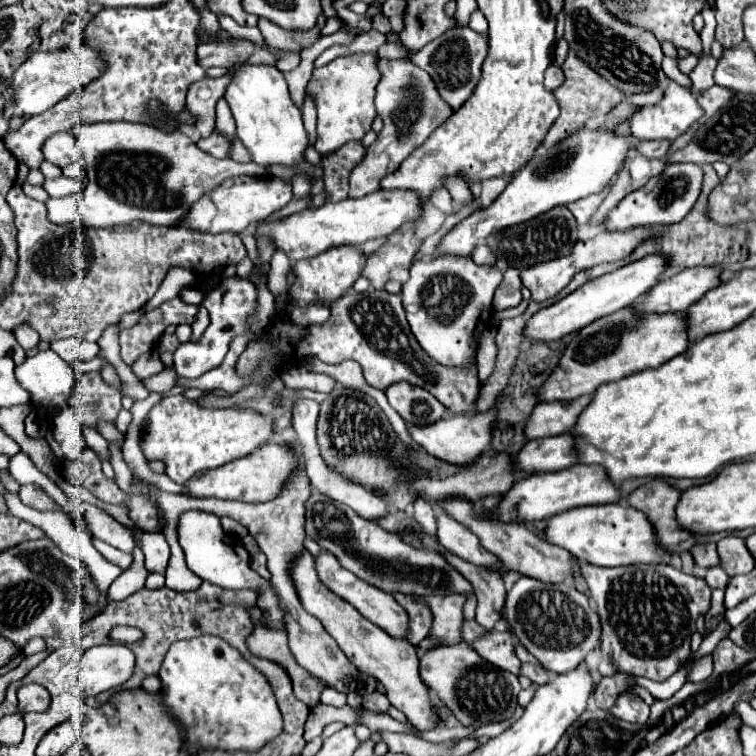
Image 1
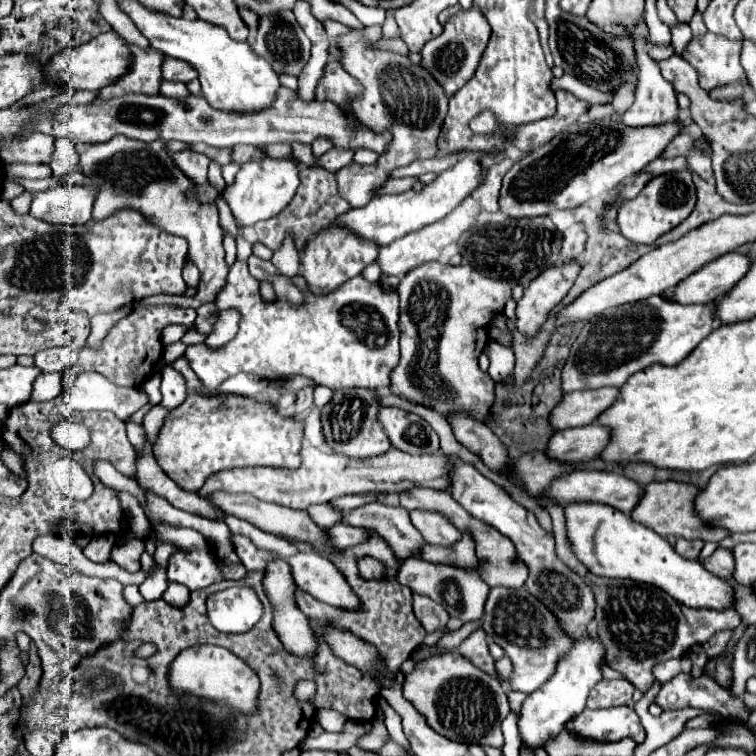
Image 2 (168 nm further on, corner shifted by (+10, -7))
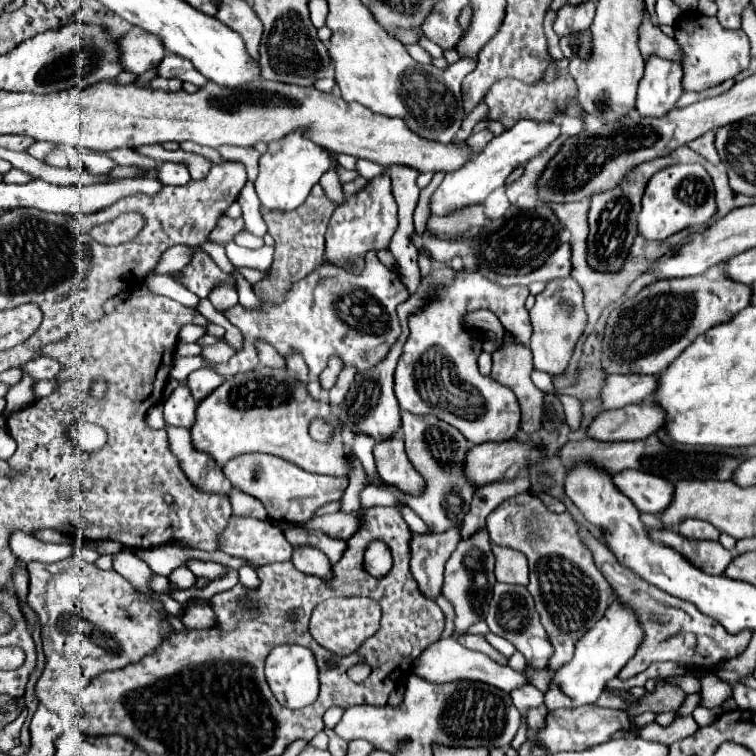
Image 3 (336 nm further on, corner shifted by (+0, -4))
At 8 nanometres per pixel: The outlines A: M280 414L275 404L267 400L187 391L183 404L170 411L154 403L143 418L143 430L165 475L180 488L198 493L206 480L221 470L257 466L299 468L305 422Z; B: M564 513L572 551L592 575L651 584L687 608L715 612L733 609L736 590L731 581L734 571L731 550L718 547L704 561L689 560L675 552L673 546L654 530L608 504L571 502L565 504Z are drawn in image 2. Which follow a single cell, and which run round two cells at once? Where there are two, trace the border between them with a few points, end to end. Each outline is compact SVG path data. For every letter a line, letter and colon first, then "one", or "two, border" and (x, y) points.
A: two, border (169, 411), (164, 416), (163, 423), (160, 426), (157, 439), (152, 448)
B: two, border (701, 561), (700, 563), (710, 573), (730, 581)

